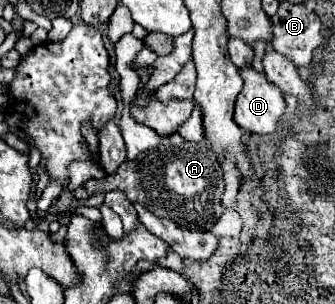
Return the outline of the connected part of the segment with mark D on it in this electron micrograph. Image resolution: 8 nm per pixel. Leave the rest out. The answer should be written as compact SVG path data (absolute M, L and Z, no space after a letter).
M252 66L242 68L240 76L244 80L244 88L236 100L234 122L246 132L272 134L286 108L282 90L268 82L264 72L254 70Z

